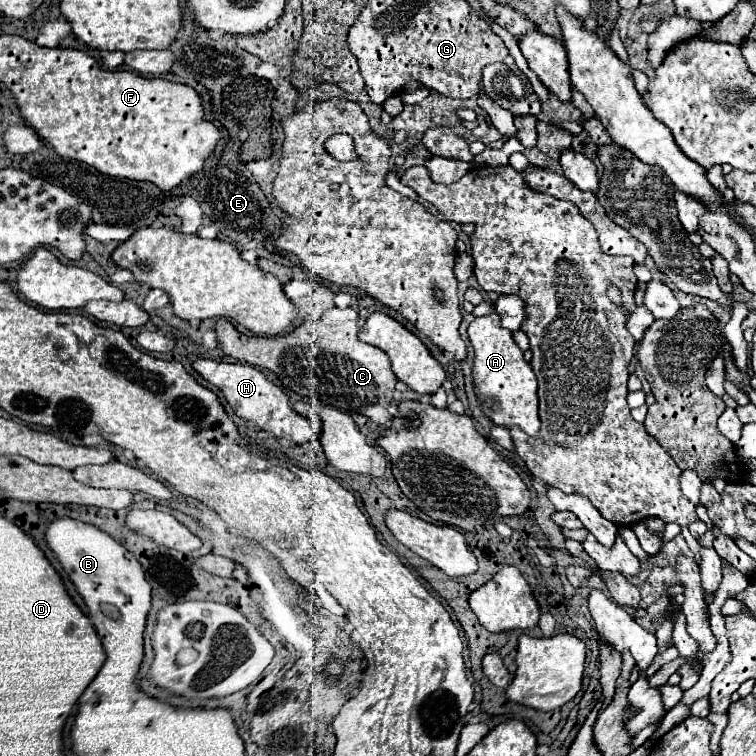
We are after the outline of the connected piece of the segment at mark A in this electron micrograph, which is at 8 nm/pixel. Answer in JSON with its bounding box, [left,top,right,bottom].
[469,313,539,435]

